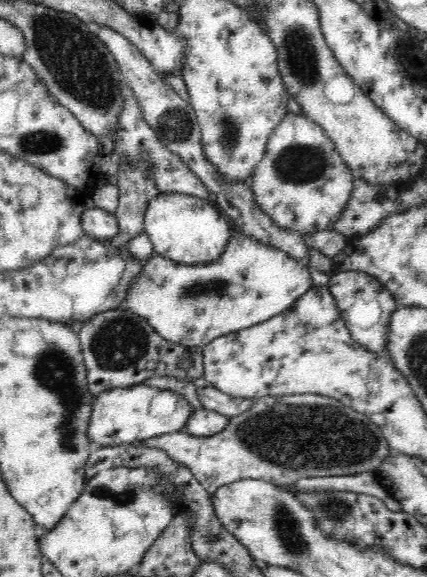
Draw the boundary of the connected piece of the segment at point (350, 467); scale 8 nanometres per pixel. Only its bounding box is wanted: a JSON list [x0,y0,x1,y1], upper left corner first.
[135,394,390,496]

